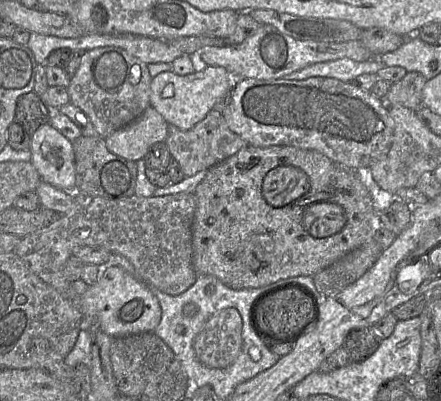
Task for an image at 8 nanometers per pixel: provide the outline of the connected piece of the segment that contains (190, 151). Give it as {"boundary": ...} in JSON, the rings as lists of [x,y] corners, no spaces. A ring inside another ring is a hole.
{"boundary":[[[210,112],[189,130],[180,130],[169,125],[165,143],[172,158],[180,165],[185,177],[193,176],[200,171],[207,172],[247,145],[242,138],[229,129],[222,115],[217,112]]]}

